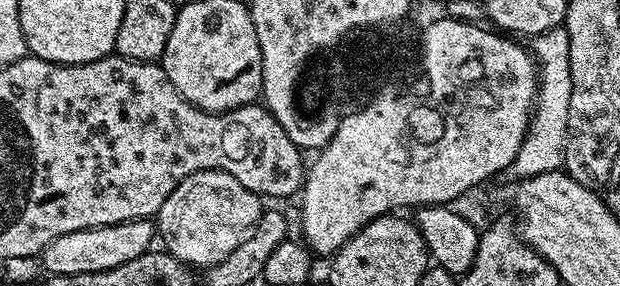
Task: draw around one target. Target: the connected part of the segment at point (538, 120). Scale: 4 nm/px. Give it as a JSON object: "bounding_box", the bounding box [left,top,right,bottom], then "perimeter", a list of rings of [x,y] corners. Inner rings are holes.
{"bounding_box":[509,25,571,180],"perimeter":[[[560,25],[540,35],[530,36],[529,50],[537,64],[539,89],[531,113],[531,124],[527,126],[525,133],[525,141],[521,141],[521,149],[509,168],[510,174],[515,174],[516,180],[560,170],[563,139],[567,135],[569,117],[571,74],[569,73],[569,33],[566,26]]]}

